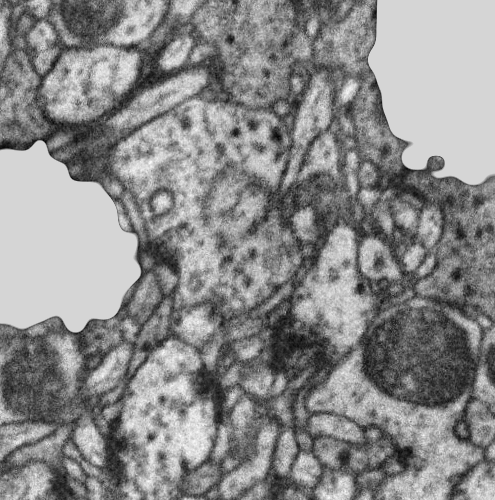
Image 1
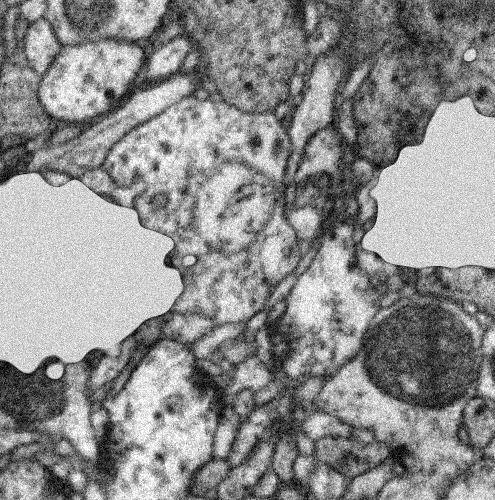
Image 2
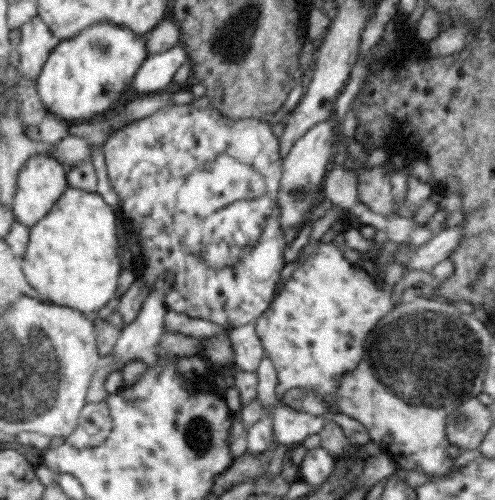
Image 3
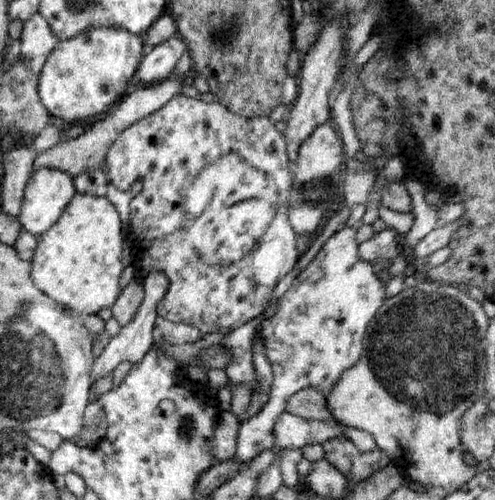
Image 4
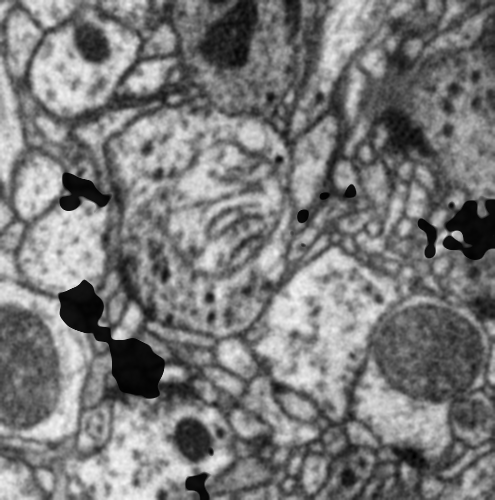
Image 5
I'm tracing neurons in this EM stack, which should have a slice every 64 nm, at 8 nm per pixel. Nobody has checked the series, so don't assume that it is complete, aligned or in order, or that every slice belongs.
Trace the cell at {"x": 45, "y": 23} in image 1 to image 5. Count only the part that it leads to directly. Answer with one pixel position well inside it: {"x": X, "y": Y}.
{"x": 22, "y": 36}

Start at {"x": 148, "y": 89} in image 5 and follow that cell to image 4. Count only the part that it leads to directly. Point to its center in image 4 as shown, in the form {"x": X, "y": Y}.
{"x": 160, "y": 64}

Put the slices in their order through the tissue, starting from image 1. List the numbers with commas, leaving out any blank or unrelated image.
1, 2, 4, 3, 5

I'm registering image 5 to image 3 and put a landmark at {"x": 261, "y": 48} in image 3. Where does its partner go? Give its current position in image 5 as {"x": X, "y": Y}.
{"x": 256, "y": 47}

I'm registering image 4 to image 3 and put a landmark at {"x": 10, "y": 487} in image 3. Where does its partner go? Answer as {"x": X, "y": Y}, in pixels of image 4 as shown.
{"x": 15, "y": 486}

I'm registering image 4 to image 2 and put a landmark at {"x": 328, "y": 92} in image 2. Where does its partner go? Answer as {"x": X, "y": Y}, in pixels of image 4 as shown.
{"x": 321, "y": 94}

